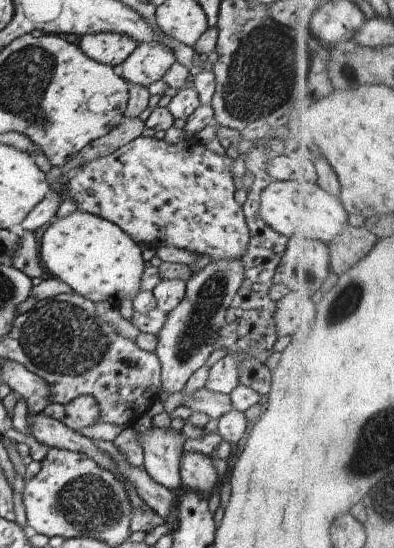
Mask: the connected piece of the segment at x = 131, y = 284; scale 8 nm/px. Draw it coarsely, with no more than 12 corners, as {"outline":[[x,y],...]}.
{"outline":[[76,209],[42,235],[45,273],[94,303],[134,297],[146,265],[115,223]]}

